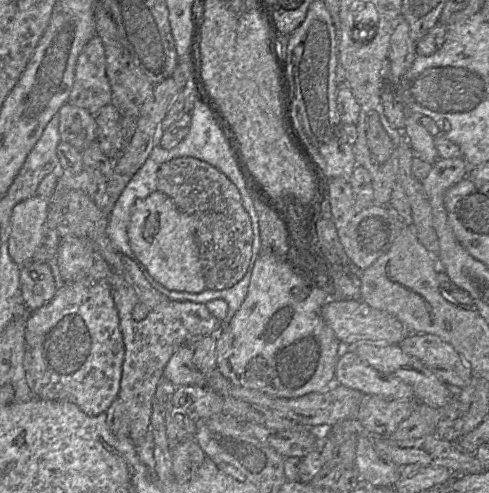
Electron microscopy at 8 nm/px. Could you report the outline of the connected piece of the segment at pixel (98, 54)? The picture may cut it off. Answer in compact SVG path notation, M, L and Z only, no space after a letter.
M99 36L92 37L78 56L74 83L67 103L86 109L91 114L111 103L112 90L106 74L106 56L103 42Z

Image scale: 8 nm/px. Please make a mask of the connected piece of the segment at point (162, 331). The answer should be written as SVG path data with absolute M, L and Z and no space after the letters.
M111 271L108 286L118 311L125 354L122 363L118 398L129 417L128 437L136 446L149 430L152 399L163 369L175 350L188 336L214 336L220 334L222 321L214 317L205 304L191 301L168 300L156 306L144 319L136 321L132 312L138 302L135 289L123 277Z

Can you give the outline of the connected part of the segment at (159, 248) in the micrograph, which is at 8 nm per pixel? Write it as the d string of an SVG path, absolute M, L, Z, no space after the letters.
M157 190L137 203L128 225L128 239L136 257L162 286L171 291L188 293L200 293L206 289L194 221L164 193Z

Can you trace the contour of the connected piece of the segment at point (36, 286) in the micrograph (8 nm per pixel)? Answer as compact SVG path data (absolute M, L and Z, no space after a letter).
M30 261L21 266L20 285L24 306L31 313L51 301L56 293L55 279L48 262Z

